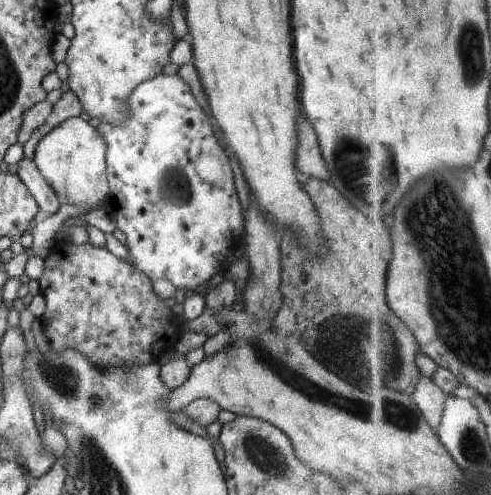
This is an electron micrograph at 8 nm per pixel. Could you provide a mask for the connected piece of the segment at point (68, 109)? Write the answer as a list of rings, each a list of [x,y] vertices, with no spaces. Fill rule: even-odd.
[[[73,91],[64,92],[59,99],[59,102],[52,106],[51,113],[44,124],[37,128],[28,142],[23,146],[25,160],[33,160],[35,156],[35,148],[39,144],[39,140],[43,138],[48,132],[51,132],[53,128],[59,126],[63,120],[71,117],[79,117],[79,114],[83,112],[81,101],[77,98]]]

